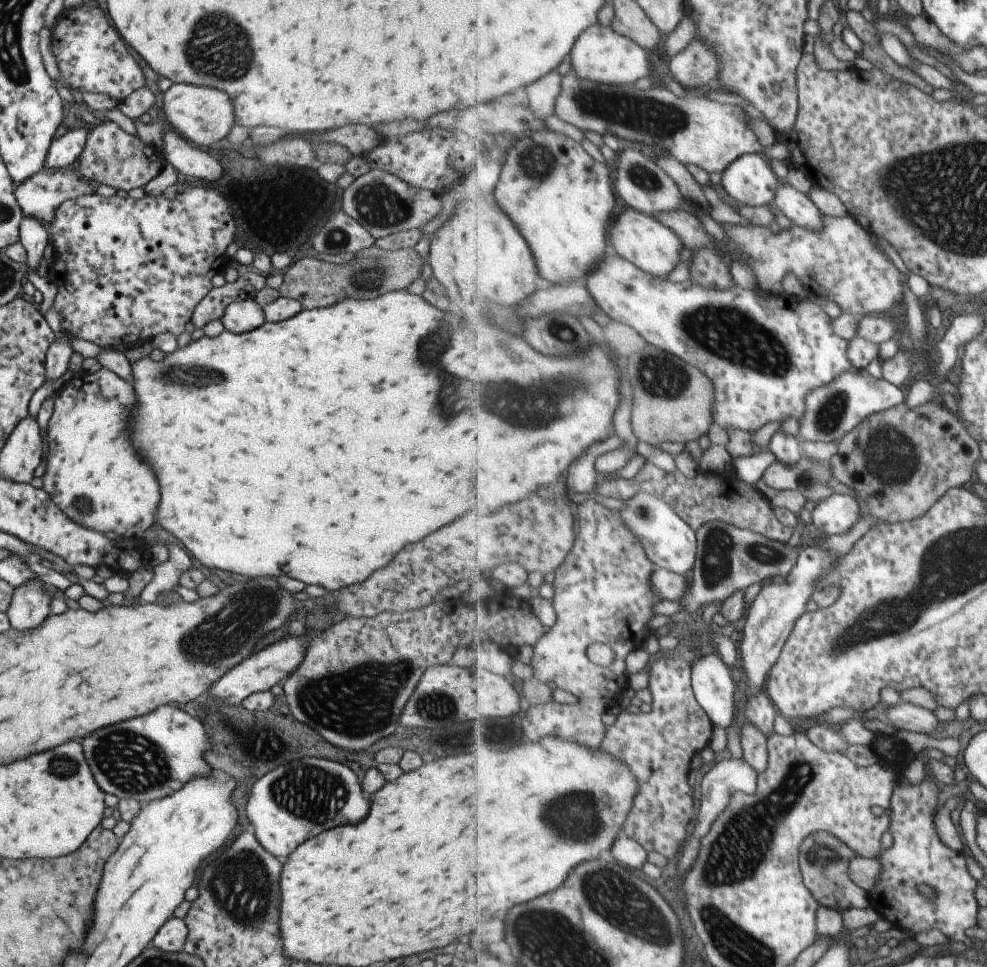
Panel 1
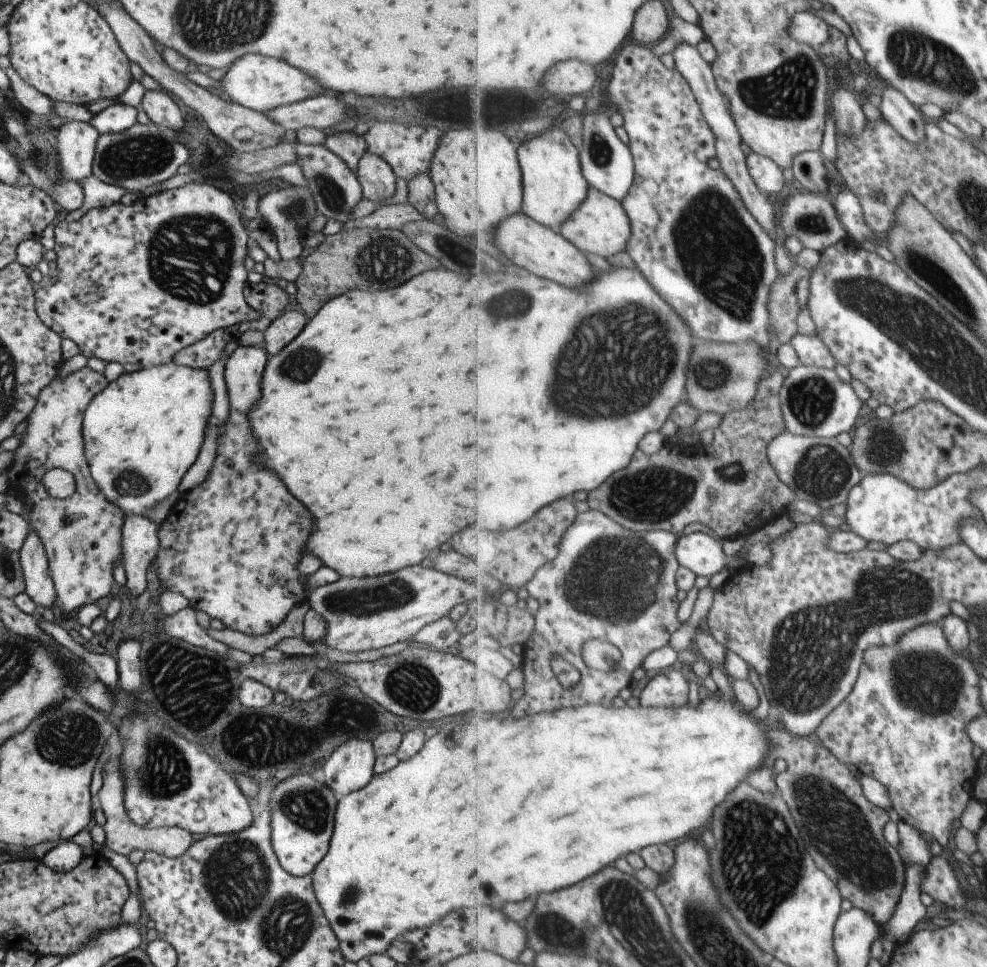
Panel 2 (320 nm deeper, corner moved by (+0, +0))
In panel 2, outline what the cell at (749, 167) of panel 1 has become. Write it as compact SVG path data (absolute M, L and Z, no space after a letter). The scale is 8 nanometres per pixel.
M752 151L746 156L746 161L751 176L765 194L772 198L788 192L789 183L785 180L783 169L772 158Z

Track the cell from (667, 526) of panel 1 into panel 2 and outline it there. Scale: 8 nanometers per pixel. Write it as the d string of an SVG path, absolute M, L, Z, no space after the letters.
M700 531L683 536L676 555L681 565L690 568L697 576L707 577L721 572L727 560L721 541Z

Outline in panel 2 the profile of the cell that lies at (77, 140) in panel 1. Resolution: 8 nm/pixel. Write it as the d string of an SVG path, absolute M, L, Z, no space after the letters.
M119 101L93 115L88 123L98 130L99 135L121 133L136 122L137 111L138 107Z

